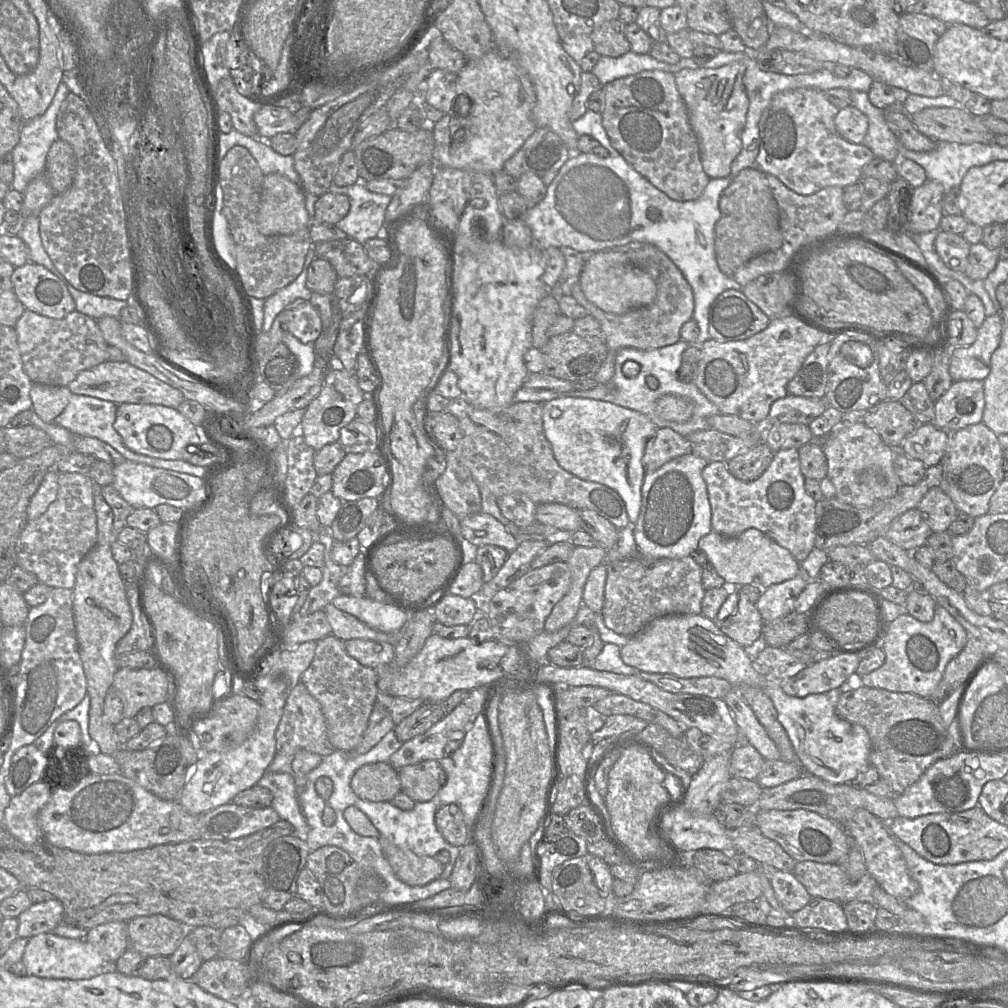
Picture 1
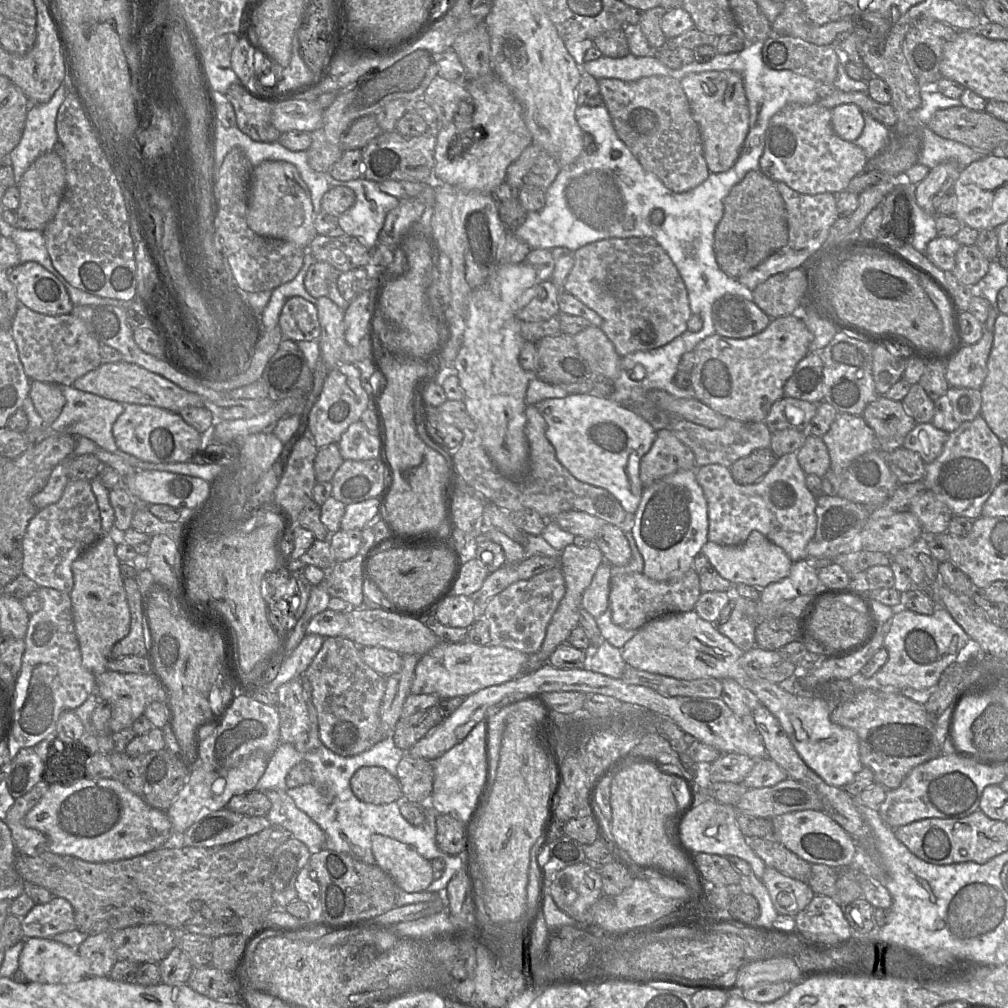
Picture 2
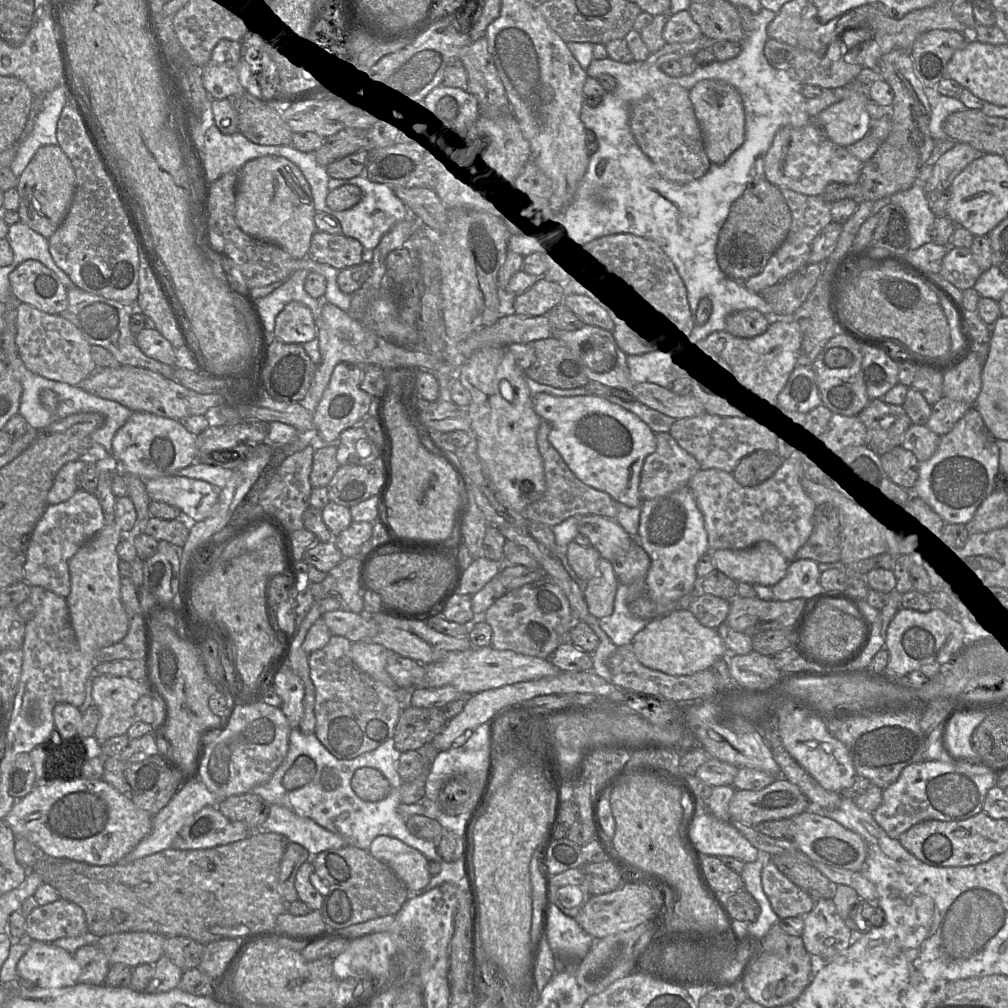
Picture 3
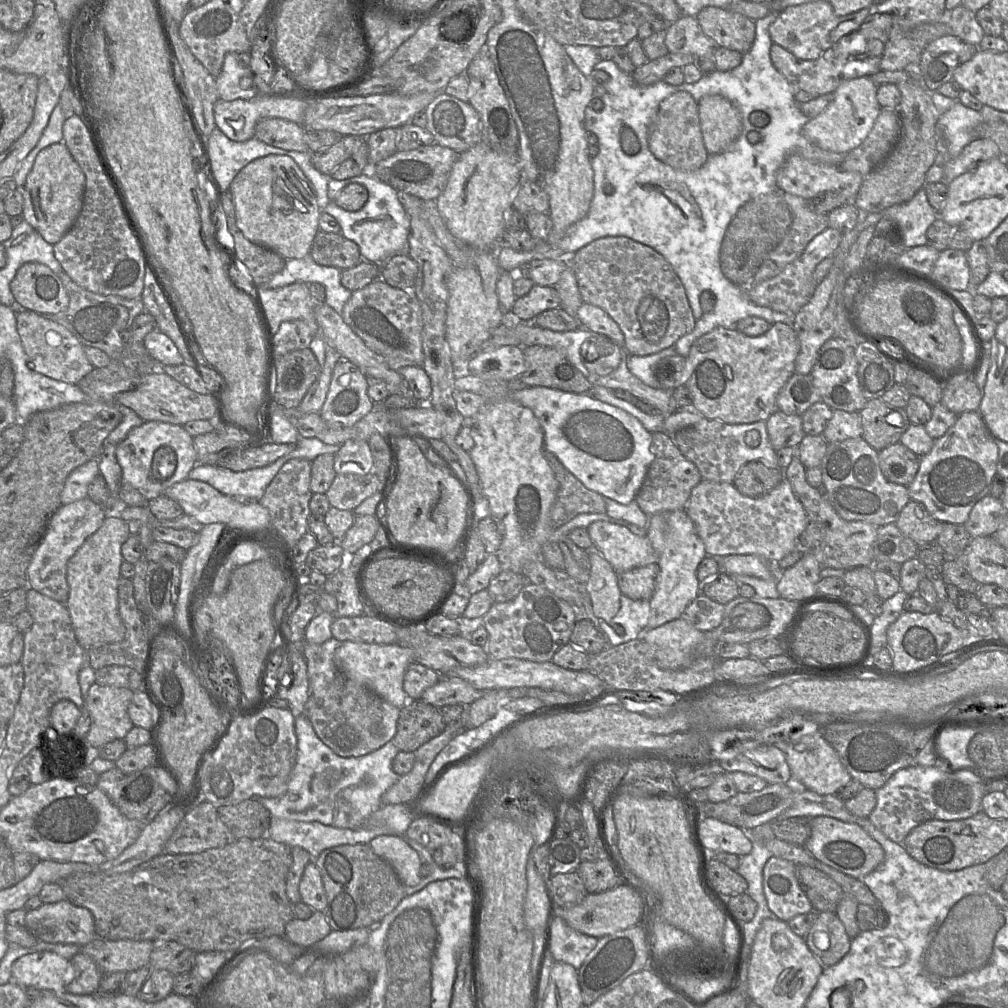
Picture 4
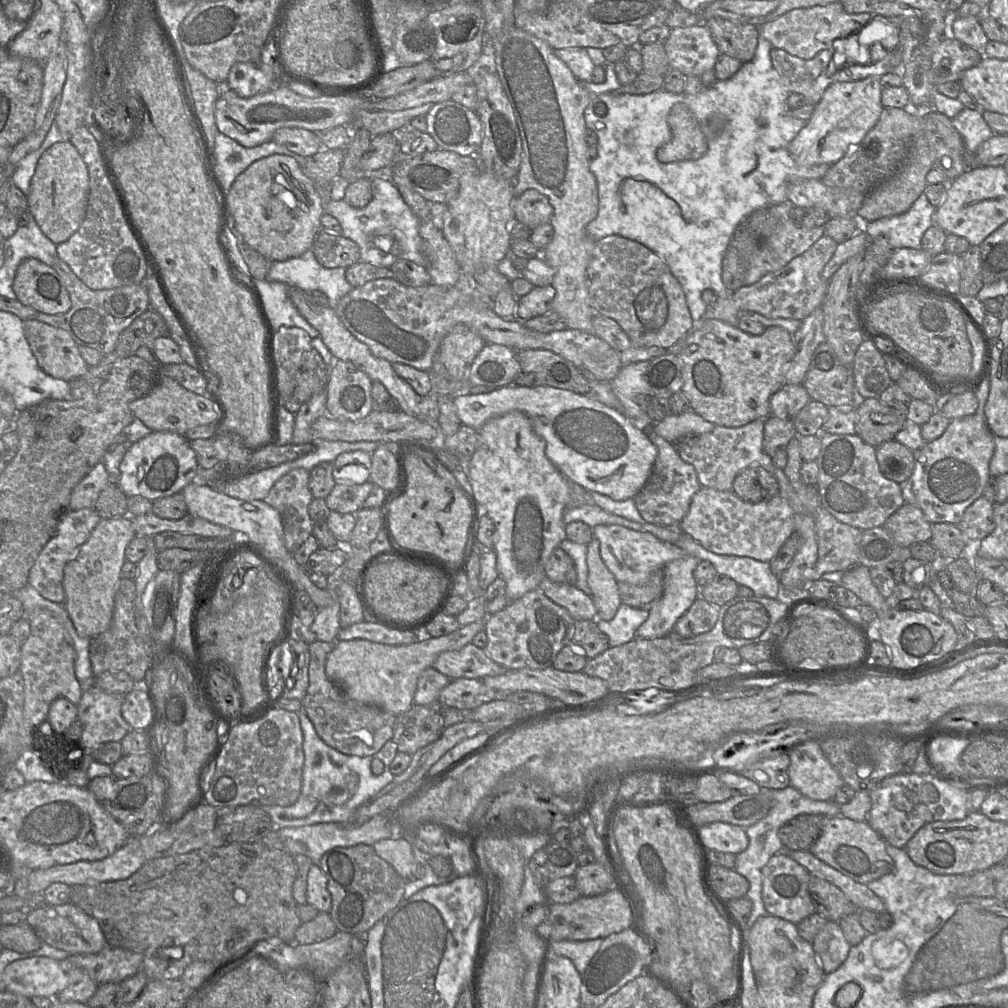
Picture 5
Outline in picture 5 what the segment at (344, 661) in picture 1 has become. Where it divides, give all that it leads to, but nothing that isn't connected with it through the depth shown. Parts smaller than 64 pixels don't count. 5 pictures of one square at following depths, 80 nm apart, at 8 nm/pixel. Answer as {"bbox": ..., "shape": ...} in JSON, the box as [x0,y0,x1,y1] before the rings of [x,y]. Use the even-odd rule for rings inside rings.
{"bbox":[302,640,397,756],"shape":[[[339,640],[309,644],[309,686],[302,700],[302,708],[312,722],[318,736],[330,747],[346,755],[371,756],[392,740],[397,716],[376,706],[362,704],[349,698],[326,675],[329,653]]]}

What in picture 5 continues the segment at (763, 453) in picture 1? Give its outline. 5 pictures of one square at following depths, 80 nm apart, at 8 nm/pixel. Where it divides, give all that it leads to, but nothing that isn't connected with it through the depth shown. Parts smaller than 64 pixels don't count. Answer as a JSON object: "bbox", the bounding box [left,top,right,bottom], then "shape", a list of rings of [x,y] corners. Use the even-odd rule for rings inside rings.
{"bbox":[732,465,779,504],"shape":[[[760,465],[748,466],[734,479],[732,491],[745,502],[756,504],[779,495],[776,478]]]}

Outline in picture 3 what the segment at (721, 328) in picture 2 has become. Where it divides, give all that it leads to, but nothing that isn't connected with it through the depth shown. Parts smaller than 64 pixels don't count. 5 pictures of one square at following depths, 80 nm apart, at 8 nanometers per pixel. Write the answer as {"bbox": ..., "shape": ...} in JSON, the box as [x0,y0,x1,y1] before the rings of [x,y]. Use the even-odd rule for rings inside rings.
{"bbox":[725,309,771,338],"shape":[[[755,309],[733,312],[726,318],[725,331],[741,337],[753,338],[765,333],[771,324],[771,319]]]}

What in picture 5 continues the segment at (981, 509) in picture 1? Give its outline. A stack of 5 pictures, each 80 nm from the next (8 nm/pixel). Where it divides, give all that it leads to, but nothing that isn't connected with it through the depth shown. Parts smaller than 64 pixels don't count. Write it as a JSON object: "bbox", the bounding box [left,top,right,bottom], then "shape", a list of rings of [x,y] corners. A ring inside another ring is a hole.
{"bbox":[900,414,995,525],"shape":[[[983,414],[951,420],[937,439],[913,451],[915,467],[912,475],[900,484],[905,503],[918,507],[930,523],[957,525],[965,510],[983,496],[990,479],[989,464],[995,451],[994,436]]]}

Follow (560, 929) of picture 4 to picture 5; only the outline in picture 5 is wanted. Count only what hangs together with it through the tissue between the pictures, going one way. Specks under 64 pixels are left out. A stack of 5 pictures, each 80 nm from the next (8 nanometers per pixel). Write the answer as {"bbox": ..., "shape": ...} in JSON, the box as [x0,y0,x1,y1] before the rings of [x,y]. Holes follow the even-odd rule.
{"bbox":[549,938,602,974],"shape":[[[602,938],[573,941],[573,940],[560,940],[549,942],[551,956],[564,956],[569,958],[575,965],[577,971],[583,974],[589,965],[594,955],[598,952]]]}

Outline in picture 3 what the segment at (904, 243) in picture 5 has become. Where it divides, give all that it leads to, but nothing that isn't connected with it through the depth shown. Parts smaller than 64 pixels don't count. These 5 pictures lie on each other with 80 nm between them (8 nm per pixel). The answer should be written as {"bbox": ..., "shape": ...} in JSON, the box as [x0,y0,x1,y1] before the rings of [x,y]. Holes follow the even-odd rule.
{"bbox":[871,181,936,250],"shape":[[[917,181],[907,190],[876,201],[871,215],[878,214],[883,207],[890,203],[899,205],[907,216],[910,250],[916,250],[931,242],[929,227],[936,216],[928,205],[922,183]]]}

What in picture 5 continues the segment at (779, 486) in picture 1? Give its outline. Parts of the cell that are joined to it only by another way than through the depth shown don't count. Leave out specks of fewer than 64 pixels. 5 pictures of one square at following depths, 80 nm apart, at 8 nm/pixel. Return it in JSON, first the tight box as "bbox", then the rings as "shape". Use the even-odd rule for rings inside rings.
{"bbox":[679,487,795,563],"shape":[[[701,487],[691,500],[686,516],[679,524],[705,549],[719,555],[750,557],[769,563],[784,543],[795,532],[794,512],[780,495],[752,504],[739,498],[733,491]]]}

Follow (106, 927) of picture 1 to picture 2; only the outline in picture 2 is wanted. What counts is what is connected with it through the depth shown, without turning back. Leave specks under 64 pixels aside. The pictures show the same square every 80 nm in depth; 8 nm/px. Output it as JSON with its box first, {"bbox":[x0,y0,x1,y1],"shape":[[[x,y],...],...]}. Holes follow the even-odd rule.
{"bbox":[76,932,118,976],"shape":[[[110,932],[88,935],[76,950],[87,962],[89,976],[108,976],[118,960]]]}

